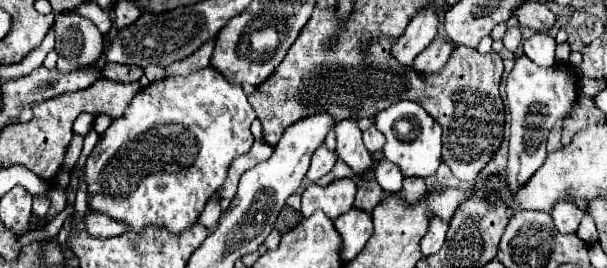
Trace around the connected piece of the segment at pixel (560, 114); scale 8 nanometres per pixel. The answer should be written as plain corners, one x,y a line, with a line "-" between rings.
526,55
516,59
516,65
506,83
510,107
510,151
506,167
506,183
514,195
542,167
546,159
546,137
556,121
562,121
576,101
576,77
570,65
538,67

